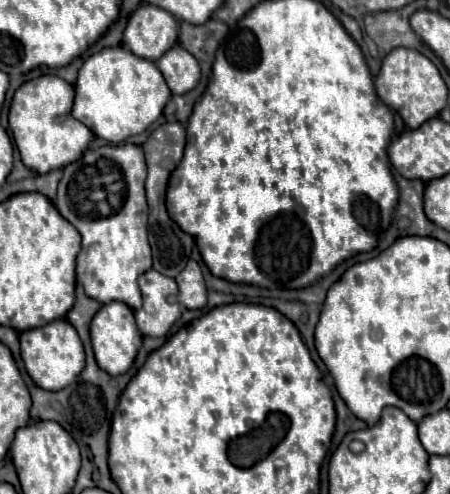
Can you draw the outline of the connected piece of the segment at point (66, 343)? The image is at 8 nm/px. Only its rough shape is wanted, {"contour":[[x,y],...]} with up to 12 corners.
{"contour":[[67,319],[21,333],[21,357],[47,391],[75,381],[83,343]]}

